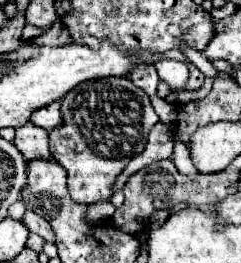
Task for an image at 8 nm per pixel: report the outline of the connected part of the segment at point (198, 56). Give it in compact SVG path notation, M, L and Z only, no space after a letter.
M184 43L180 45L180 51L190 59L190 63L194 63L206 77L214 77L216 75L216 69L212 67L212 63L200 53L200 51L190 51L190 47L186 47Z

